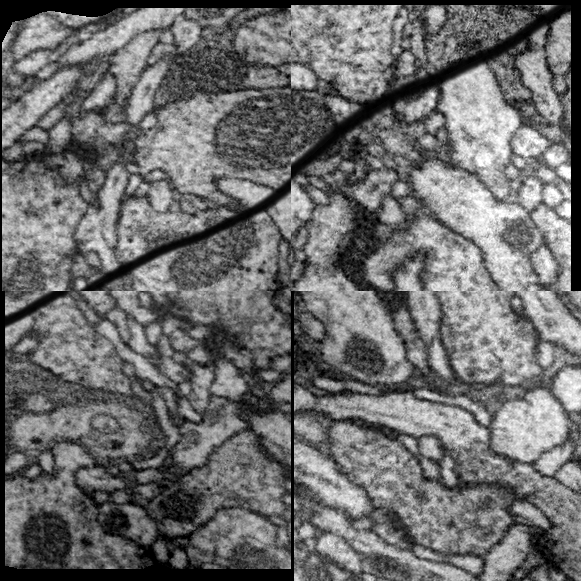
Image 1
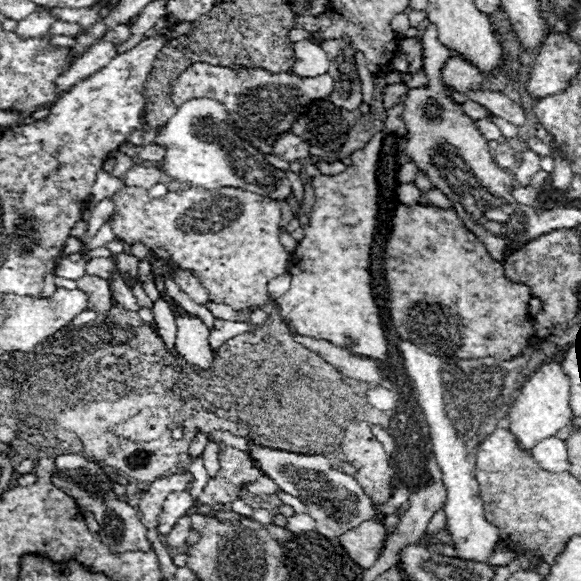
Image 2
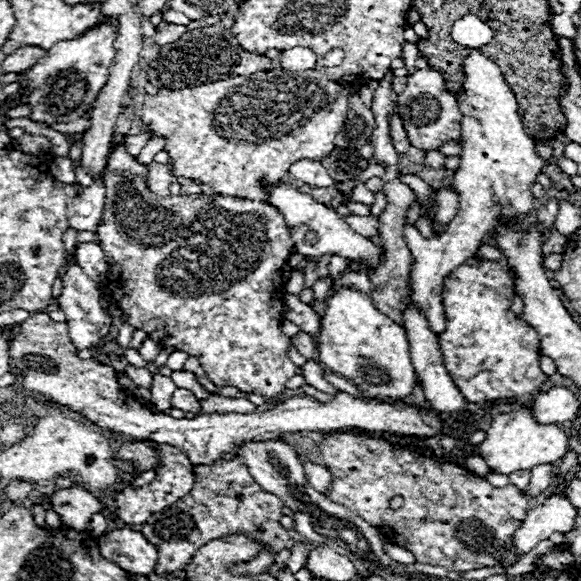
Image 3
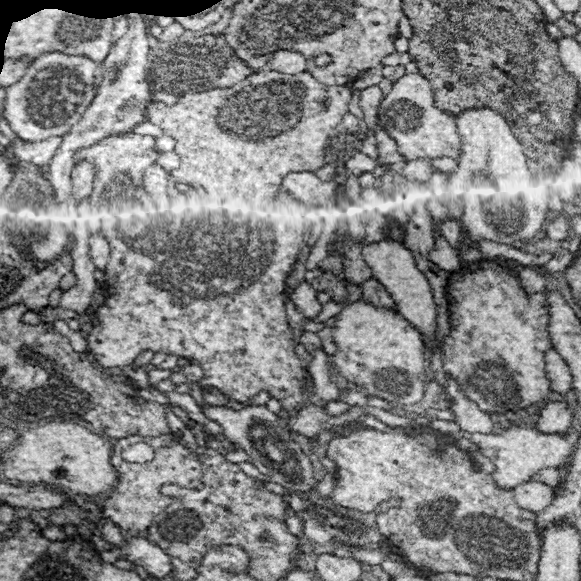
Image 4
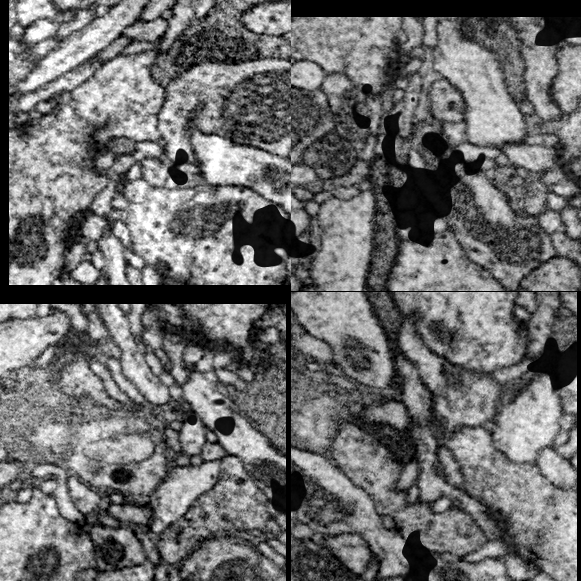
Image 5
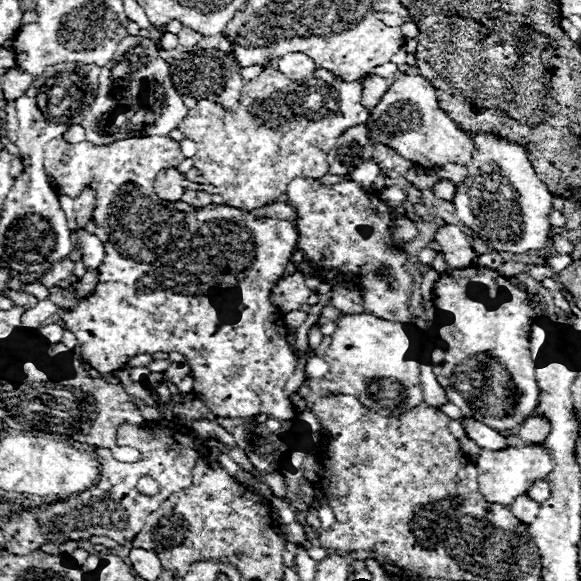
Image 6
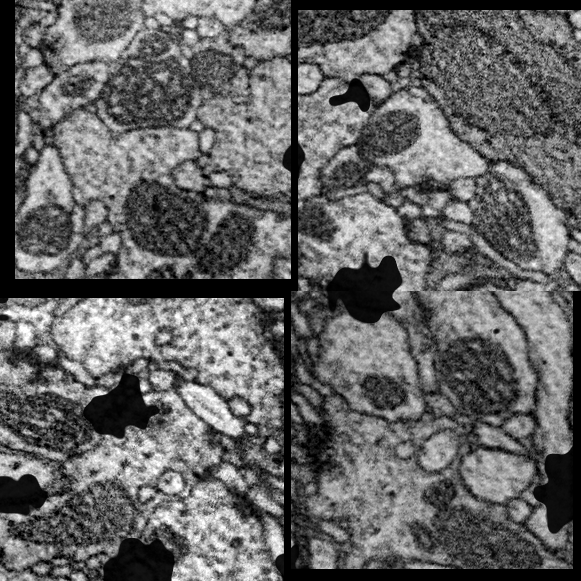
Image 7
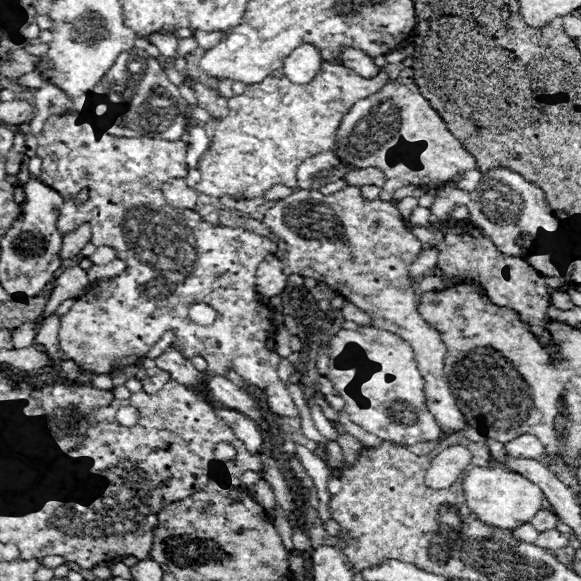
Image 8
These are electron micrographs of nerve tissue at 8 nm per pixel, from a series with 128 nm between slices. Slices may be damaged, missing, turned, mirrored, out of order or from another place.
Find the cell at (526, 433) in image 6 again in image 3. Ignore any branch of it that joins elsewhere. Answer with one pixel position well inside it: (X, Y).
(557, 407)

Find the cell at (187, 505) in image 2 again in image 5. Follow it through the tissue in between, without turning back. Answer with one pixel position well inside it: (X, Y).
(177, 493)

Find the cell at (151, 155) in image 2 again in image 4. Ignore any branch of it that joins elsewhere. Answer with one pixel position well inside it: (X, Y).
(241, 142)

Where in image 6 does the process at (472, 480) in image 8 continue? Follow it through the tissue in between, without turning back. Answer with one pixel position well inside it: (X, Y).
(503, 475)

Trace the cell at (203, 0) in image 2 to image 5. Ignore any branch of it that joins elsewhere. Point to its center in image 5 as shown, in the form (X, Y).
(193, 3)

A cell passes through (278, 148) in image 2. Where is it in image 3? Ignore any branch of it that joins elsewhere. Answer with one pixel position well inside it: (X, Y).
(312, 173)

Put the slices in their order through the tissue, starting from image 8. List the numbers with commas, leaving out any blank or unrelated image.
8, 7, 6, 4, 3, 1, 5, 2

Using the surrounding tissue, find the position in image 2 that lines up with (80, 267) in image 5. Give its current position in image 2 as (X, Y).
(72, 273)

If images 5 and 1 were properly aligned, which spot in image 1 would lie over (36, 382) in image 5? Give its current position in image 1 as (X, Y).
(40, 347)

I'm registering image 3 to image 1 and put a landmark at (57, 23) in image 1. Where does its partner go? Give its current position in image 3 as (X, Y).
(52, 8)

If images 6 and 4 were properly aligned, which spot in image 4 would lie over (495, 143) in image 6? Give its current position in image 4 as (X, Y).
(486, 144)

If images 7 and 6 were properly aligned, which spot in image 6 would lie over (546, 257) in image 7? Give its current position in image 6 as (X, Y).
(539, 247)

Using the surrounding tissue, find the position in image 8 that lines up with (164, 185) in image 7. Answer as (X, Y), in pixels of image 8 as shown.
(149, 197)

